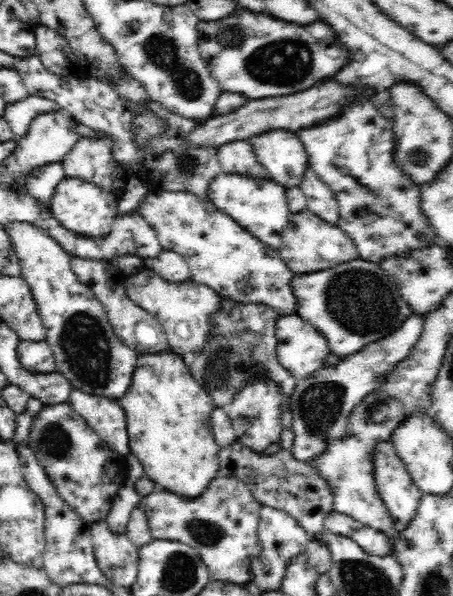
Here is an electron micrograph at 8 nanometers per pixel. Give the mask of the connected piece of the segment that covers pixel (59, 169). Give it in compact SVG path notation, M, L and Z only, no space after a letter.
M61 163L45 164L35 168L29 176L25 176L25 190L42 208L49 209L55 188L66 177Z

